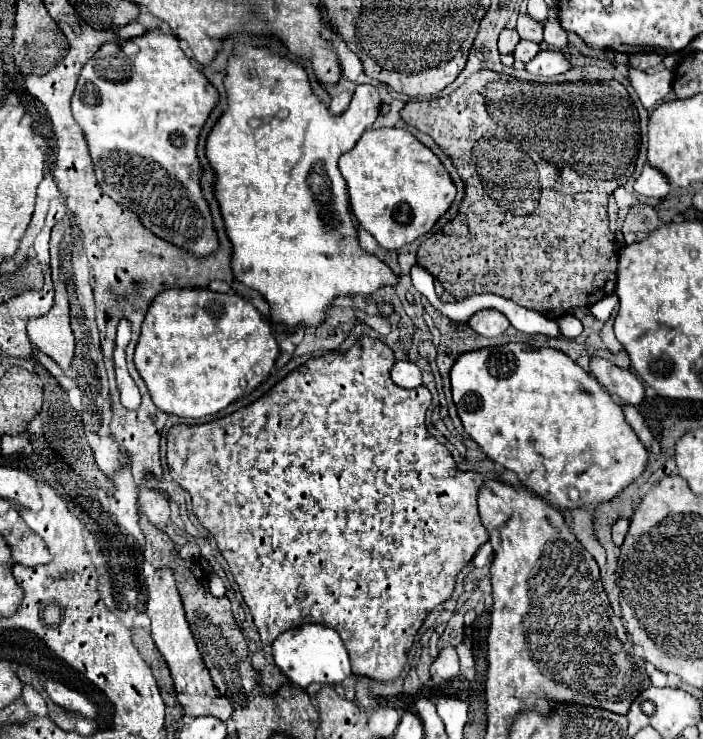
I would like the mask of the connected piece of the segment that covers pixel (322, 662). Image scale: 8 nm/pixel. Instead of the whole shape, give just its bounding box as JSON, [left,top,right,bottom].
[272,624,352,688]

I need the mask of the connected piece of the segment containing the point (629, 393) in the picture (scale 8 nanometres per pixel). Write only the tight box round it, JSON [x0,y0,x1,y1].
[590,358,644,406]

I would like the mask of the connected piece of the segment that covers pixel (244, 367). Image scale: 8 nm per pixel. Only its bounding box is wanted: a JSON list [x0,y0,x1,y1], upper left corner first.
[134,288,278,418]

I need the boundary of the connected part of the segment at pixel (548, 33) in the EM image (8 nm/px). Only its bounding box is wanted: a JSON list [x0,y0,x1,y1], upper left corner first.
[544,20,568,50]

